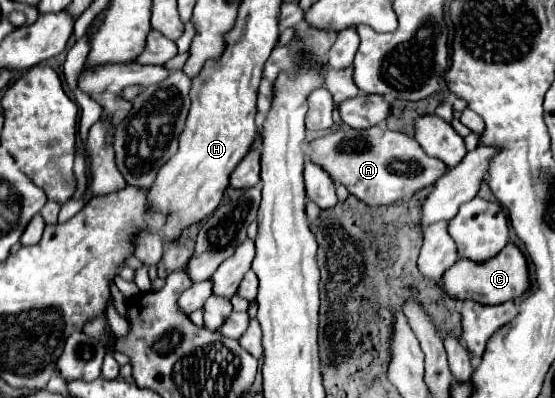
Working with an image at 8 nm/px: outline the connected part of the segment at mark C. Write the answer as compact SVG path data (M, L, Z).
M508 243L496 257L482 261L482 263L458 259L456 265L452 265L452 269L444 273L440 287L452 299L470 299L470 301L484 303L484 305L496 305L496 303L510 301L528 289L528 265L520 249Z

